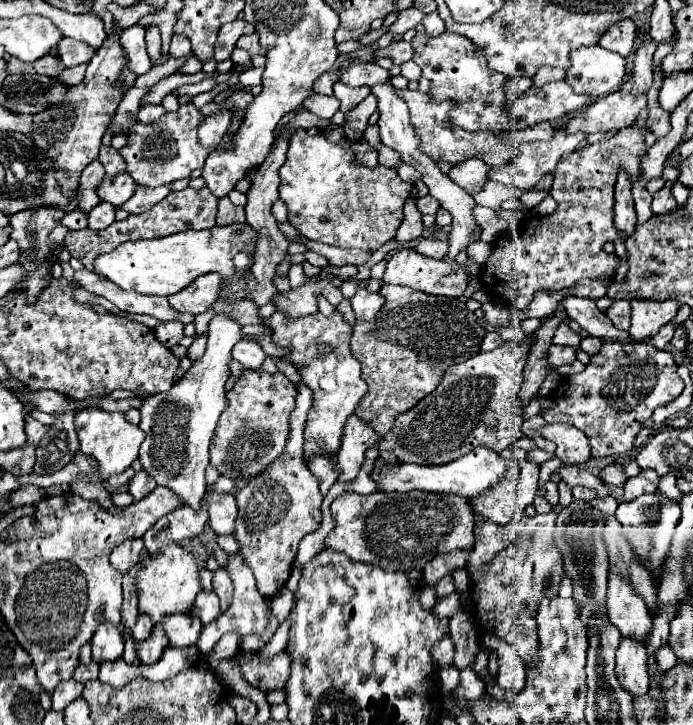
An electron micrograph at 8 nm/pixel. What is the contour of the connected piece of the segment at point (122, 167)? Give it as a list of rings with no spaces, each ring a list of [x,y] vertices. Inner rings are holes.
[[[111,145],[101,146],[98,160],[104,164],[106,174],[116,176],[116,174],[120,174],[120,172],[126,172],[126,160],[124,160],[122,154],[120,154],[116,148],[112,148]],[[104,154],[106,154],[106,156],[104,156]]]

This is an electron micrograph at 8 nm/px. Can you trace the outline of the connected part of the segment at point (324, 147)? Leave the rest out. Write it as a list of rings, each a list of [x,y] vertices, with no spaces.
[[[298,128],[290,138],[288,158],[280,168],[280,198],[288,206],[288,222],[302,232],[302,236],[338,246],[338,248],[360,248],[360,250],[378,250],[384,242],[396,236],[398,226],[402,224],[402,208],[412,192],[412,184],[402,182],[396,176],[396,170],[386,166],[368,168],[354,158],[354,150],[344,144],[328,142],[324,132],[310,136],[304,128]]]

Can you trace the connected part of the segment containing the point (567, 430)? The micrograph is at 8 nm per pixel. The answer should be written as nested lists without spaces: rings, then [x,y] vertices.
[[[544,424],[542,428],[538,428],[538,434],[558,446],[556,456],[562,460],[562,464],[582,466],[590,460],[588,438],[584,438],[584,434],[576,430],[576,426]]]

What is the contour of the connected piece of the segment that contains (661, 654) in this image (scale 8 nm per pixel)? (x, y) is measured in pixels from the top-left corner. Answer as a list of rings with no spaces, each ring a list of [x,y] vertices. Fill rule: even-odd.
[[[664,646],[658,650],[658,654],[654,654],[654,658],[661,671],[663,671],[663,664],[676,664],[676,656],[670,646]]]

